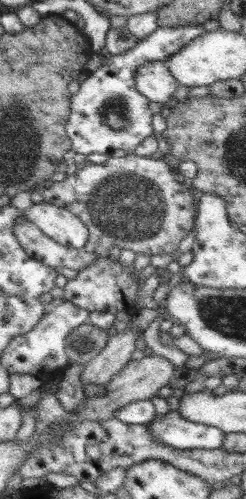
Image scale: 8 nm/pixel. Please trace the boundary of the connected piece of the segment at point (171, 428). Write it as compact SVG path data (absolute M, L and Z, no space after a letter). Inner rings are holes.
M178 410L148 422L150 435L174 449L218 449L224 443L224 432L213 425L196 423L184 417Z

